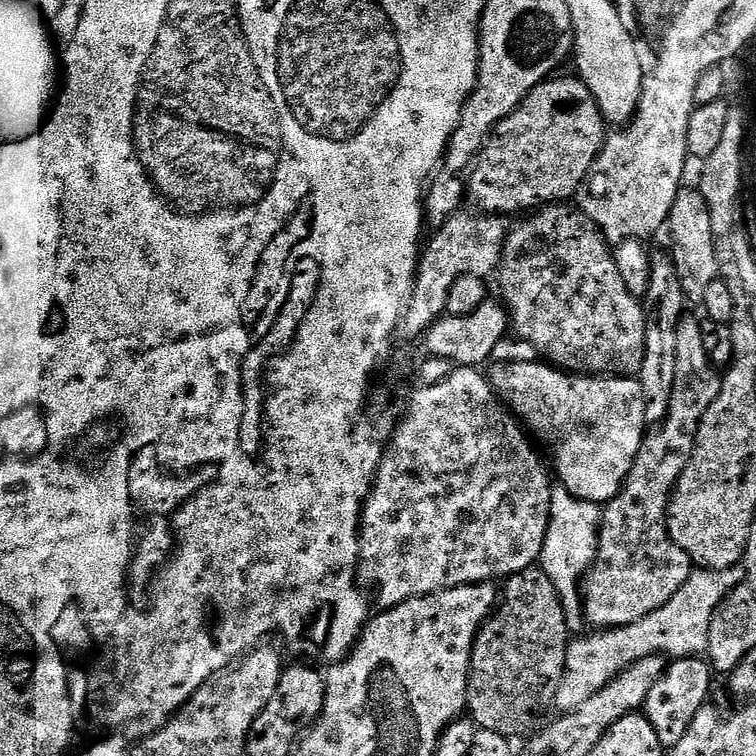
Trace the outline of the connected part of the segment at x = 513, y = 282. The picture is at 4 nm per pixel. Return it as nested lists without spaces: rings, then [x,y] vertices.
[[[544,206],[539,210],[533,211],[532,216],[529,220],[524,220],[521,222],[517,228],[513,227],[509,231],[507,238],[504,240],[504,253],[500,259],[500,266],[498,269],[498,277],[500,276],[500,296],[499,299],[502,301],[503,307],[506,309],[507,315],[510,317],[510,328],[513,333],[517,332],[534,351],[537,352],[537,357],[543,358],[547,363],[569,373],[569,374],[583,374],[585,376],[602,376],[605,378],[636,378],[639,377],[640,371],[642,370],[642,358],[644,357],[644,339],[646,338],[646,330],[644,329],[644,306],[639,299],[631,296],[630,292],[626,290],[625,283],[622,282],[621,275],[618,274],[618,269],[615,266],[615,258],[613,256],[613,249],[605,242],[604,238],[596,231],[593,225],[585,222],[575,211],[574,213],[568,209],[568,206]]]

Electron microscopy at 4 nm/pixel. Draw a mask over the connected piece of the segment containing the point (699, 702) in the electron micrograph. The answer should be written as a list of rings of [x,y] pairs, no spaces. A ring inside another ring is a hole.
[[[676,658],[665,667],[662,678],[654,682],[654,690],[646,698],[642,715],[648,719],[650,726],[658,734],[658,742],[666,750],[670,750],[682,738],[686,738],[686,730],[690,730],[690,722],[709,703],[708,695],[712,692],[714,672],[709,661],[704,658]]]

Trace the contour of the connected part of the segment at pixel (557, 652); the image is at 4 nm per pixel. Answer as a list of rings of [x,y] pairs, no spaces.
[[[533,566],[508,577],[492,615],[480,628],[472,647],[466,712],[477,729],[505,738],[528,738],[537,731],[539,720],[547,714],[548,707],[551,709],[556,703],[570,643],[568,631],[570,625],[564,613],[564,601],[543,568]]]

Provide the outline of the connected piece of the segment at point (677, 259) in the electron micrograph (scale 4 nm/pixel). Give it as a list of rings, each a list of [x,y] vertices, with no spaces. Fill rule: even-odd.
[[[682,188],[675,198],[674,206],[668,215],[666,233],[670,238],[668,255],[672,261],[681,292],[689,304],[703,305],[707,292],[719,277],[718,246],[712,234],[710,215],[707,206],[696,188]]]

